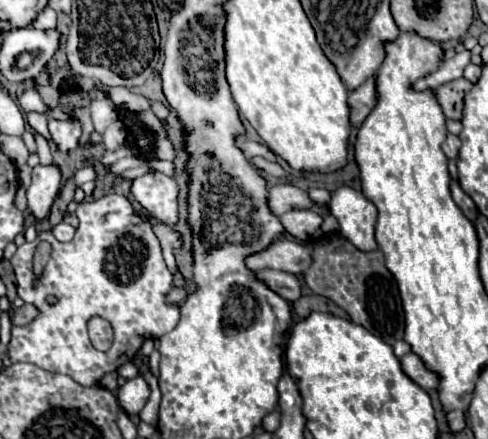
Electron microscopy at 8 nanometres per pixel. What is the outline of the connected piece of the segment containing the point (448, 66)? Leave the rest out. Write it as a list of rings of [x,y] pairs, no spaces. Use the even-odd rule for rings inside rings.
[[[463,51],[463,53],[457,53],[455,57],[447,59],[435,73],[431,73],[429,77],[423,77],[415,83],[415,89],[437,89],[441,87],[443,83],[449,83],[453,79],[459,79],[463,77],[463,69],[467,65],[467,61],[471,61],[471,53],[469,51]]]

